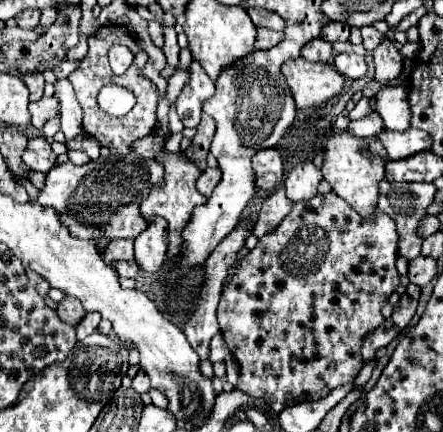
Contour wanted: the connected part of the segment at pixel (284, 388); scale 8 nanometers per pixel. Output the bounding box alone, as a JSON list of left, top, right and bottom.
[217,191,399,413]

